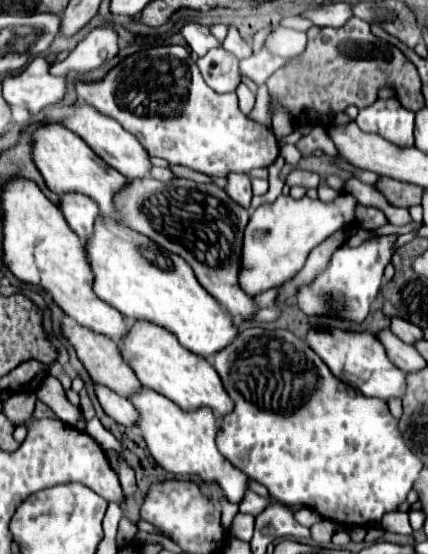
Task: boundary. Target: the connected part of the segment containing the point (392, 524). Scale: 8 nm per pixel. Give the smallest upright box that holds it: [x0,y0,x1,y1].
[382,512,412,534]

